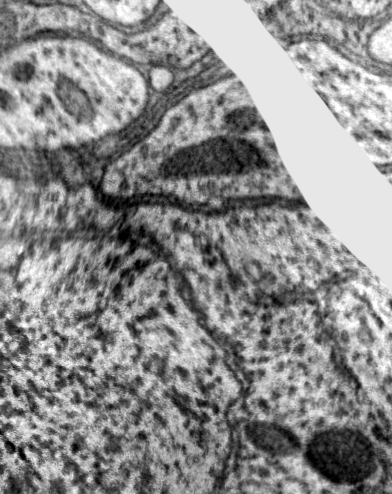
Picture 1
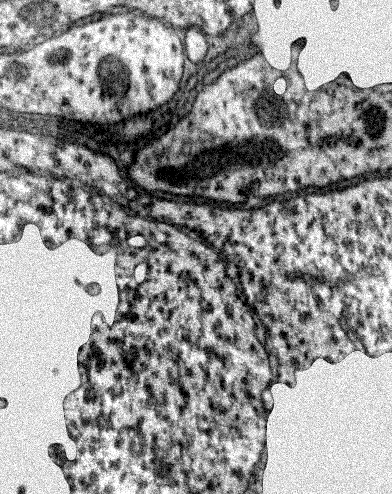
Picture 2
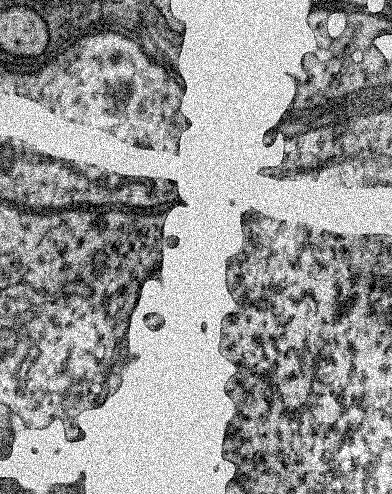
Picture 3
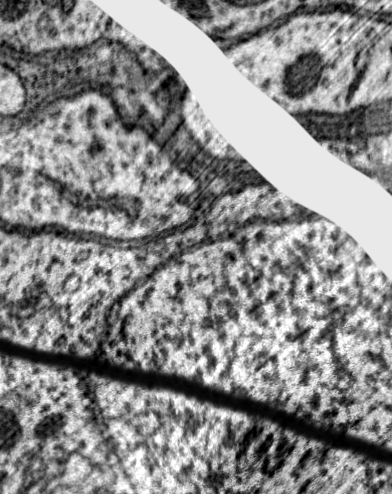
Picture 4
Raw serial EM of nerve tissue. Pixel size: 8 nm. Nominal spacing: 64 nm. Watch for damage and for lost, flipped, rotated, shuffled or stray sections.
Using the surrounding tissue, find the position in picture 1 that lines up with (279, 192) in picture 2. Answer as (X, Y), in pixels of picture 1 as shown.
(239, 195)

